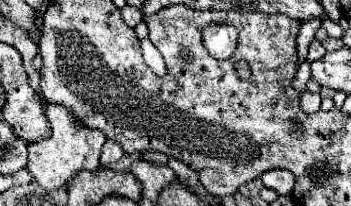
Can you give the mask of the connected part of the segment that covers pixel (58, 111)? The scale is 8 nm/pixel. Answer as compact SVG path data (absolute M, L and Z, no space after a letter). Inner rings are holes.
M47 104L45 114L51 124L51 136L41 142L31 142L27 146L29 150L27 168L45 190L55 190L61 184L69 182L79 170L99 168L99 156L101 156L101 146L105 142L105 134L99 130L83 128L83 124L79 124L79 120L73 116L73 112L67 106Z

